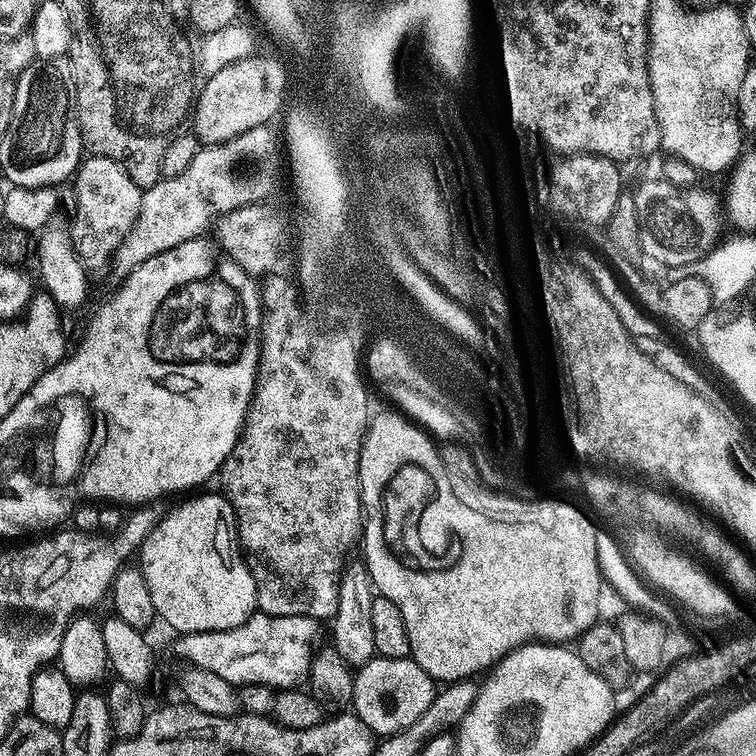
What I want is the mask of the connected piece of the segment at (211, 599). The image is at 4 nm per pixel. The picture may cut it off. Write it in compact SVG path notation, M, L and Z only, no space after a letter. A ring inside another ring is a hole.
M198 496L186 501L173 512L167 511L161 515L158 526L154 526L146 542L142 542L138 567L146 578L150 602L154 602L157 617L161 621L164 619L176 634L230 630L242 626L257 611L254 578L247 560L238 551L238 540L229 520L232 515L232 504L227 496Z

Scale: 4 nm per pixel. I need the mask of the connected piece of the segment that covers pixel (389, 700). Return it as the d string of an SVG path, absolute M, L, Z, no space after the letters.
M377 654L355 669L352 681L354 694L350 705L351 711L359 720L366 722L369 730L380 738L393 736L396 732L414 726L414 722L418 722L418 718L422 718L426 710L430 710L430 702L434 702L438 691L437 681L433 680L430 674L426 674L426 670L422 670L422 666L418 666L418 662L414 662L411 655L402 658L386 658Z

